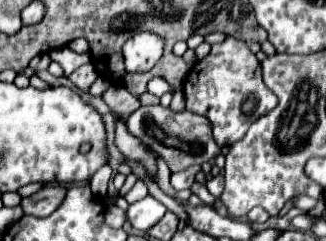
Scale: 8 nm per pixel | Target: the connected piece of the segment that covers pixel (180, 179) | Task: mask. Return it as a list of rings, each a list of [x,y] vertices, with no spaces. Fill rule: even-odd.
[[[188,167],[188,169],[184,169],[184,171],[172,173],[172,177],[170,177],[170,185],[172,185],[176,191],[190,189],[192,183],[194,183],[196,173],[198,173],[198,167]]]

